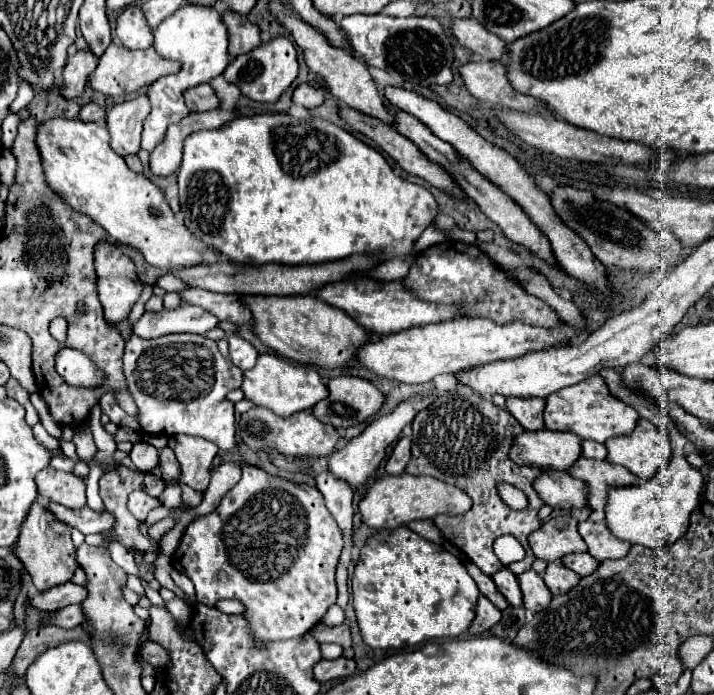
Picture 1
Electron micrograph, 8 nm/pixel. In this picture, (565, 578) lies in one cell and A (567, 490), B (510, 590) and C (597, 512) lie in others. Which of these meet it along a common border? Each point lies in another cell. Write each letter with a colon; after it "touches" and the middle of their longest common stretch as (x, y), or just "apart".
A: apart
B: apart
C: apart

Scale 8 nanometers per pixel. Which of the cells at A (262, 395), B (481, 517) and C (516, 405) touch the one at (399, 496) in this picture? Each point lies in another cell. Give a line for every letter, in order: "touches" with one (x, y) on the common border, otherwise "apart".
A: apart
B: touches (446, 483)
C: apart

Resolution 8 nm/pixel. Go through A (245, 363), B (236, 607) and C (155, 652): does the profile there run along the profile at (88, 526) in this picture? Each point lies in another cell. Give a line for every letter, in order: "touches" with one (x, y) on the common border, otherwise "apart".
A: apart
B: apart
C: apart

